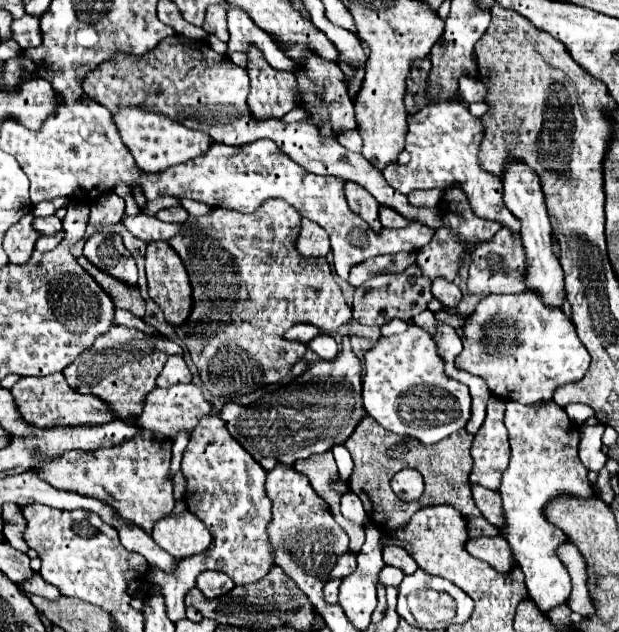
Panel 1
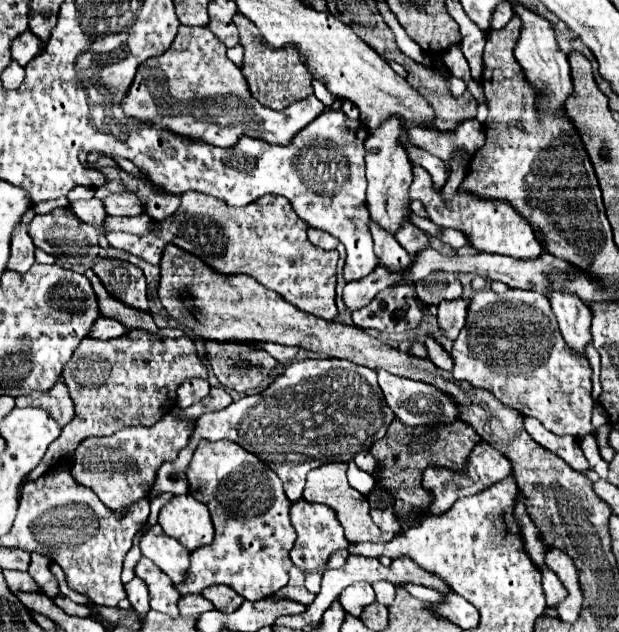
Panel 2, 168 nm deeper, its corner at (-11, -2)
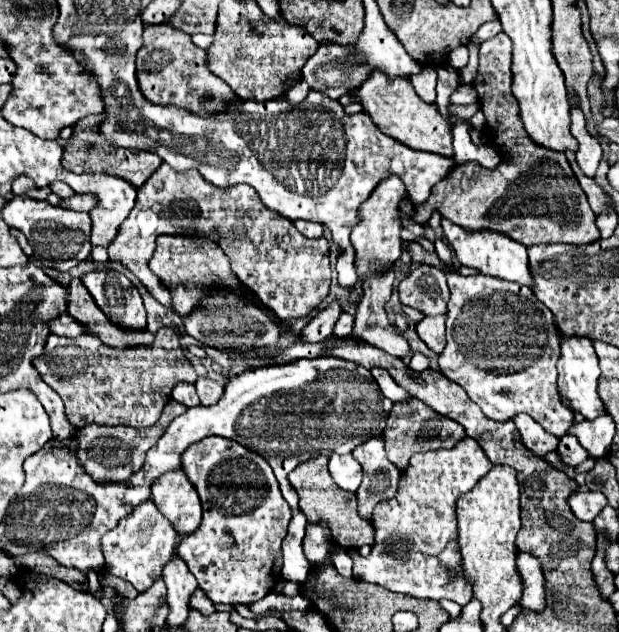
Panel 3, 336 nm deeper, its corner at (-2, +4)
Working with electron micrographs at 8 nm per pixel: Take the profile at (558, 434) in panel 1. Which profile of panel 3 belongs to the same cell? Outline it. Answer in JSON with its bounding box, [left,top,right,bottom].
[514,414,558,456]

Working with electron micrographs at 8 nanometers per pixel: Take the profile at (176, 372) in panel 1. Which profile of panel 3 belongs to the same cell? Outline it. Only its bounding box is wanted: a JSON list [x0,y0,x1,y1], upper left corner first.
[172,382,200,408]

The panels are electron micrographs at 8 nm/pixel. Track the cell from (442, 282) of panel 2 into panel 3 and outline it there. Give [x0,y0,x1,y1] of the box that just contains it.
[398,264,450,316]

